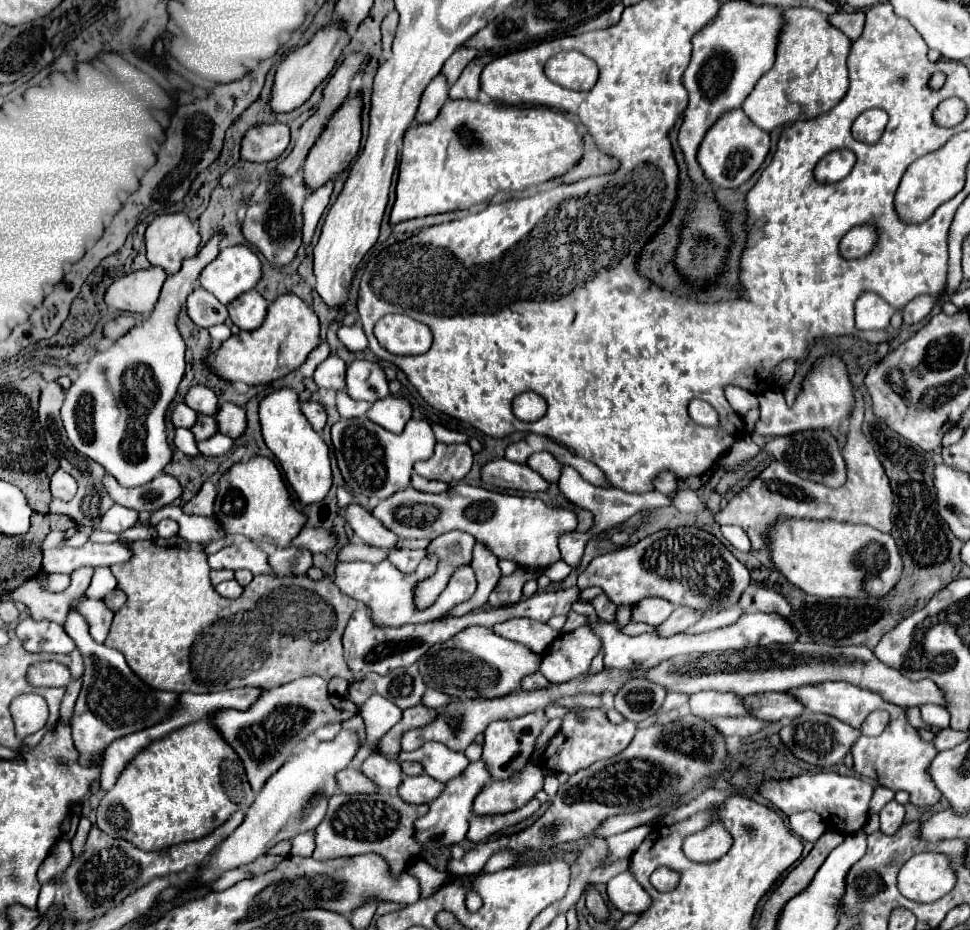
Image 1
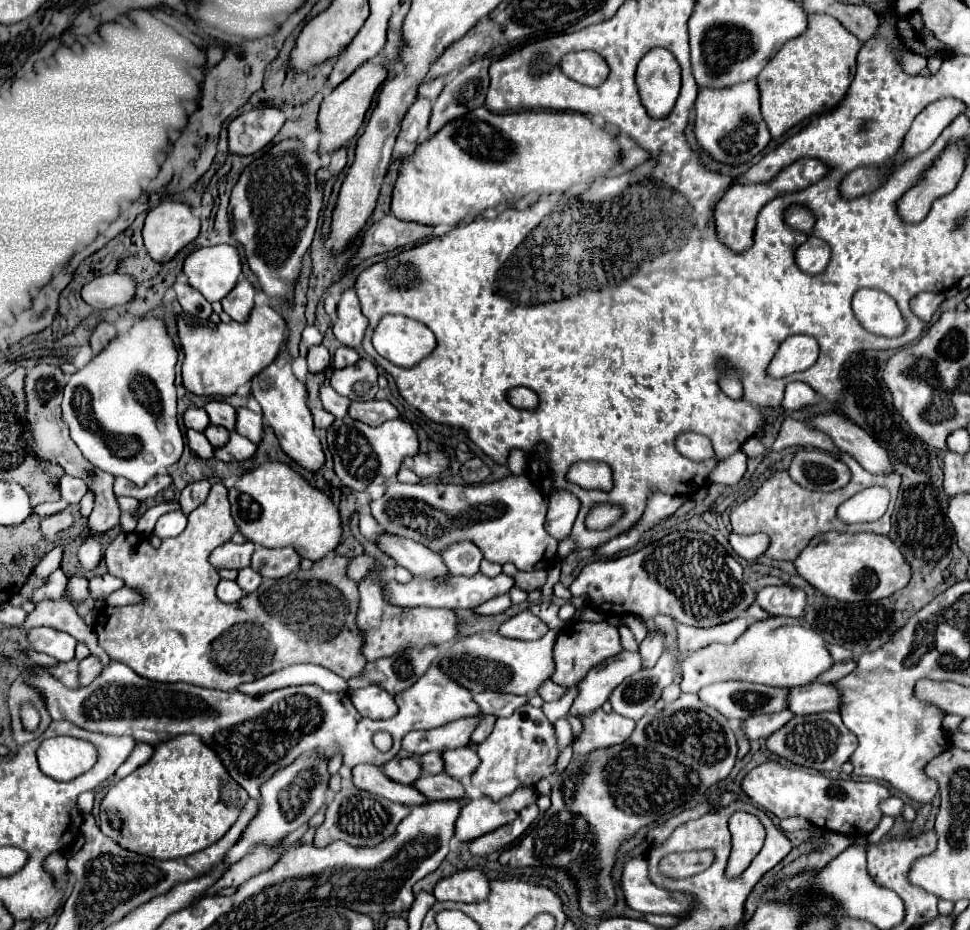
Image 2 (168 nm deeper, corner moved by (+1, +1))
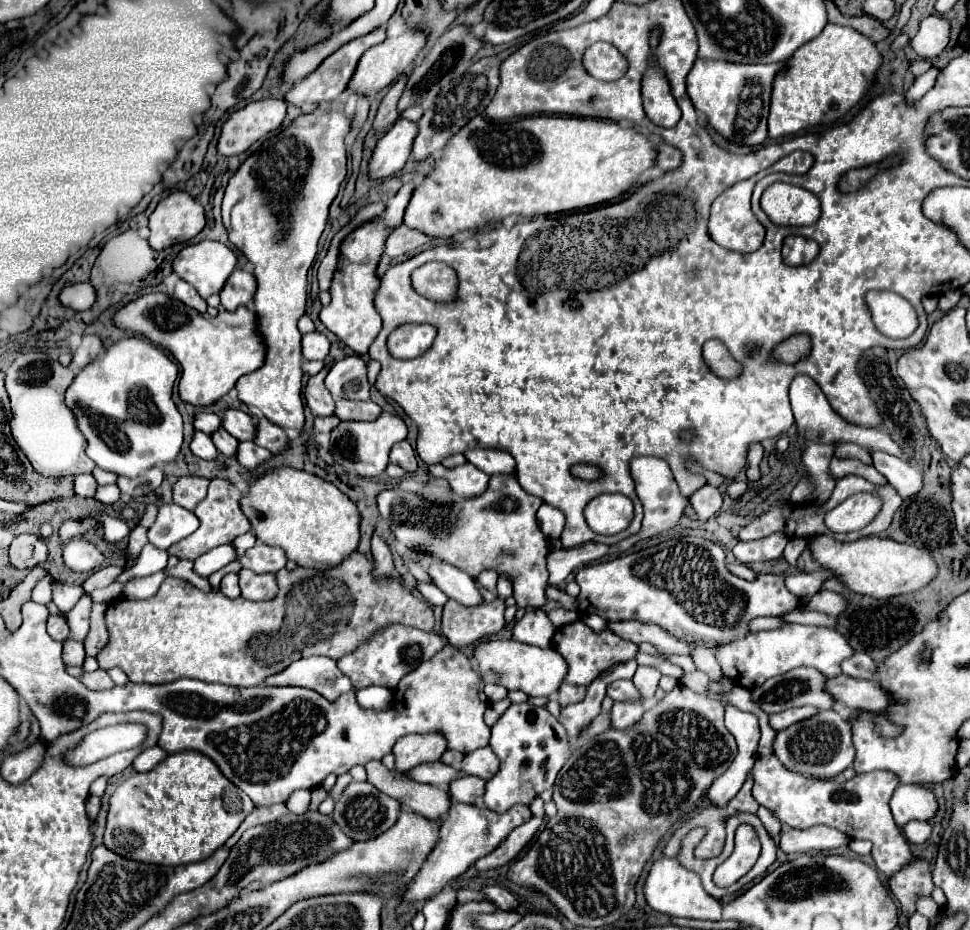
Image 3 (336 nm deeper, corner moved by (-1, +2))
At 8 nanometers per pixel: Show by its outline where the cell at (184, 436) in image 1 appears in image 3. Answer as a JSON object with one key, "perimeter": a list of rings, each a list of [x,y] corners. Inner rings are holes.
{"perimeter":[[[195,430],[195,436],[193,436],[193,442],[191,442],[191,452],[203,460],[213,460],[219,452],[217,448],[213,446],[211,442],[211,436],[209,434],[203,434],[199,430]]]}

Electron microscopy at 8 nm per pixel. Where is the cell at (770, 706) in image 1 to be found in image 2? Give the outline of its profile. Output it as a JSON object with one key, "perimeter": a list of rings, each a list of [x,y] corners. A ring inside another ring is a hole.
{"perimeter":[[[811,683],[793,687],[789,693],[789,709],[795,715],[837,711],[841,707],[839,689],[833,683]]]}

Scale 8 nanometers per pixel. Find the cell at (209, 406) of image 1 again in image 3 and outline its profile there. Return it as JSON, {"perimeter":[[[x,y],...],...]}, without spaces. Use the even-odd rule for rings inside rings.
{"perimeter":[[[229,408],[223,412],[221,426],[237,440],[253,440],[253,418],[243,410]]]}

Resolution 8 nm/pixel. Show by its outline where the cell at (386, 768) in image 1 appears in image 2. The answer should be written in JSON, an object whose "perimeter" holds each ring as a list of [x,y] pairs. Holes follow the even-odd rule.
{"perimeter":[[[395,757],[383,765],[383,771],[397,783],[405,785],[413,785],[423,775],[423,769],[419,769],[419,761],[415,757],[405,757],[405,759]]]}

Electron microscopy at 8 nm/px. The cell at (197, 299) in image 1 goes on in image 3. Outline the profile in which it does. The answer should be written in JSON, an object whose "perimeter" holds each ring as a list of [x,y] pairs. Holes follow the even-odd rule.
{"perimeter":[[[177,280],[177,284],[175,284],[175,296],[177,296],[183,304],[187,304],[187,306],[195,308],[197,312],[205,314],[205,310],[207,310],[207,302],[199,296],[199,292],[197,292],[193,286],[187,284],[185,280]]]}

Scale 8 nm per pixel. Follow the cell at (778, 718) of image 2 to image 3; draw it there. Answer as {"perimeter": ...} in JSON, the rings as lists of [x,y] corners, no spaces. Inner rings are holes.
{"perimeter":[[[813,706],[783,710],[783,712],[779,712],[779,714],[771,714],[771,716],[769,716],[769,726],[771,726],[773,730],[785,730],[785,728],[789,728],[789,726],[795,724],[795,722],[813,716],[815,712],[817,712],[817,708],[813,708]]]}

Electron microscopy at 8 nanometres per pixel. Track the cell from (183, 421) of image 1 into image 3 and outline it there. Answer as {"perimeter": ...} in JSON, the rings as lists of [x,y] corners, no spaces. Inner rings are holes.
{"perimeter":[[[197,412],[193,426],[195,426],[197,430],[205,432],[205,434],[211,434],[213,430],[217,430],[217,428],[221,426],[219,422],[221,422],[221,418],[219,418],[217,414],[213,414],[213,412]]]}

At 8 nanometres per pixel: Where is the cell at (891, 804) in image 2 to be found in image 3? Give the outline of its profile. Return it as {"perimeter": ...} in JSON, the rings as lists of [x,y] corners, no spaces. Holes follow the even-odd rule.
{"perimeter":[[[915,784],[897,786],[889,806],[897,826],[905,826],[909,820],[929,820],[937,812],[937,800],[931,790]]]}

